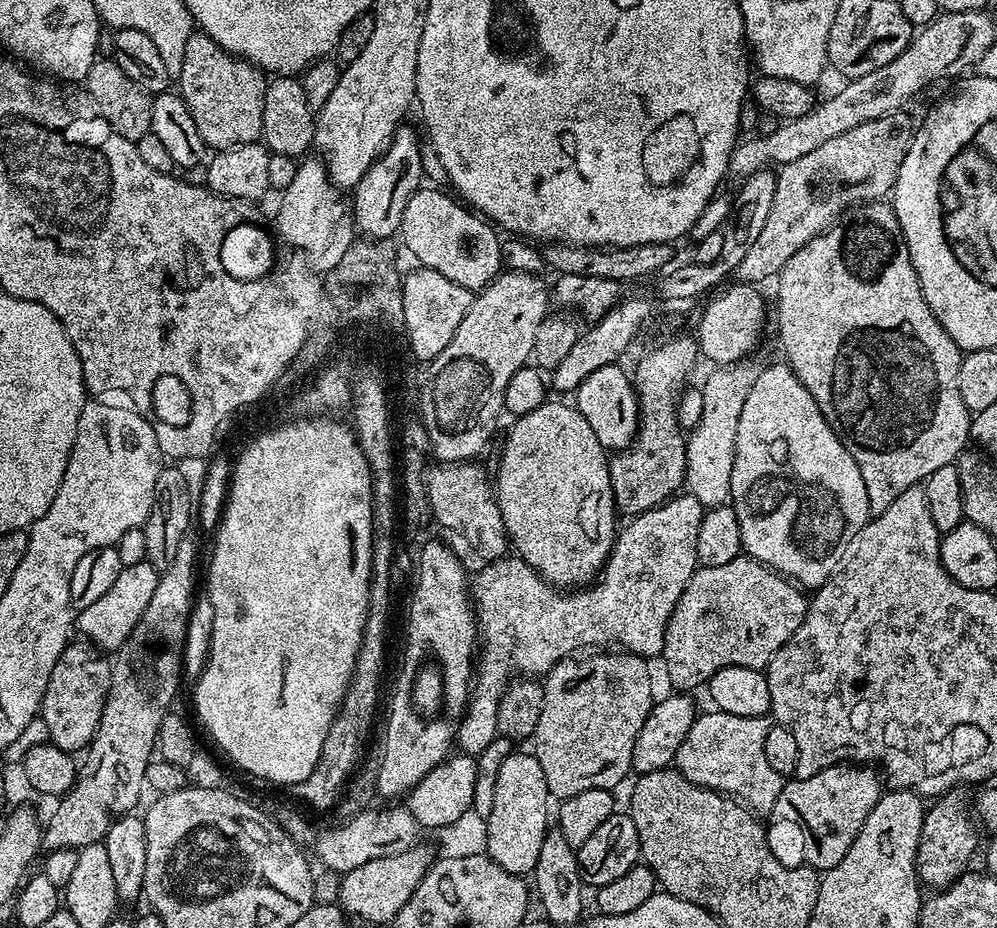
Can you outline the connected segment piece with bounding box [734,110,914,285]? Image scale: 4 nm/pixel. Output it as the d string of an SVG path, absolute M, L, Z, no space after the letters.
M907 111L891 112L889 116L874 118L862 122L862 126L854 126L854 130L846 130L846 134L838 134L838 138L830 138L830 142L822 142L815 150L810 150L803 158L794 158L794 162L783 165L776 172L776 189L774 203L770 205L770 215L766 218L766 226L762 226L762 234L754 241L754 246L746 253L746 258L738 262L734 273L741 284L759 285L767 276L775 277L782 266L794 256L806 242L821 235L833 223L836 211L840 208L840 200L848 196L851 188L860 188L868 184L869 197L884 198L891 193L898 170L906 158L908 148L914 135L914 120L907 116Z

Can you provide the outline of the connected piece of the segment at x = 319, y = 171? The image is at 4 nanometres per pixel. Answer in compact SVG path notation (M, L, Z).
M305 159L294 174L294 182L282 190L280 209L276 212L275 235L293 244L298 251L304 252L309 265L317 273L325 274L338 266L347 248L354 241L354 228L344 217L342 209L336 205L338 189L326 167L325 161Z

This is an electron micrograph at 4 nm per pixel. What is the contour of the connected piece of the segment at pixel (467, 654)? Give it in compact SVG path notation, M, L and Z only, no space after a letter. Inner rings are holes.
M443 543L440 552L425 552L419 549L420 574L416 580L410 610L408 634L404 652L404 670L394 680L388 720L384 732L384 746L380 753L376 791L382 797L400 796L412 791L426 773L447 760L454 744L454 732L448 728L426 728L421 713L412 700L415 675L424 656L432 652L438 660L444 677L445 691L458 692L460 705L467 705L474 678L474 655L478 644L478 616L470 599L470 576L464 573L464 564L452 553L452 548Z

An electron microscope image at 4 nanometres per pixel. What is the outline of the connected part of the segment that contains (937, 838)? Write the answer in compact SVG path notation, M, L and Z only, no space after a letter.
M963 791L945 792L943 796L933 799L924 813L922 834L916 851L916 875L925 889L943 890L953 884L959 876L969 871L971 864L968 863L976 852L977 825L970 815L969 805L967 808L963 804L964 796L960 792Z

